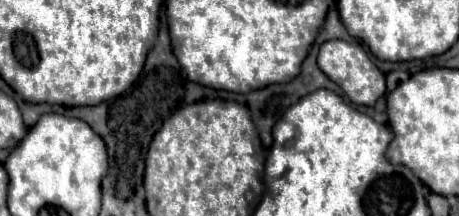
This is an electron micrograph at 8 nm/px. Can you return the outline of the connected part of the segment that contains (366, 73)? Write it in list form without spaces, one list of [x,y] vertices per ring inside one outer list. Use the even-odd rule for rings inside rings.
[[[328,40],[320,46],[320,54],[318,54],[318,68],[332,80],[336,82],[346,96],[360,106],[374,106],[376,100],[386,92],[386,82],[384,82],[384,74],[376,68],[376,64],[368,58],[368,54],[364,52],[364,48],[354,42],[344,42],[344,40]]]

